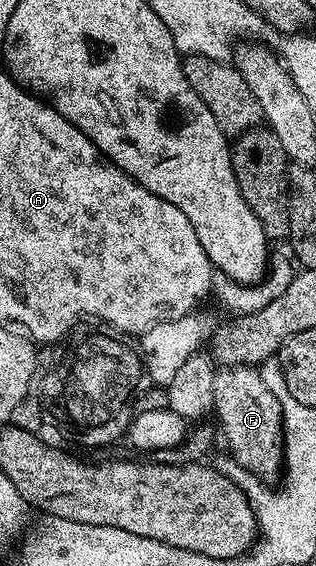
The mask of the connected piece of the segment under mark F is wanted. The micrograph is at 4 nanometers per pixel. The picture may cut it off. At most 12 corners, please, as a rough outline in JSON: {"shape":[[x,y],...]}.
{"shape":[[254,365],[219,366],[213,414],[233,462],[284,467],[281,403]]}

